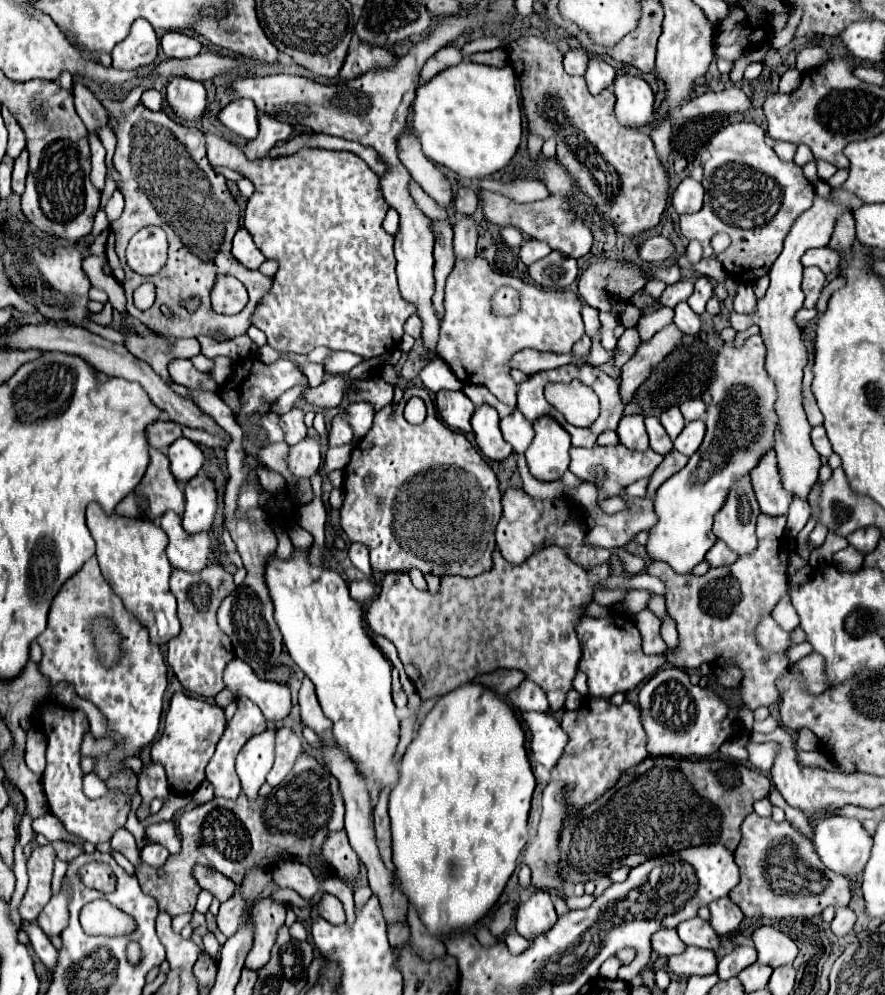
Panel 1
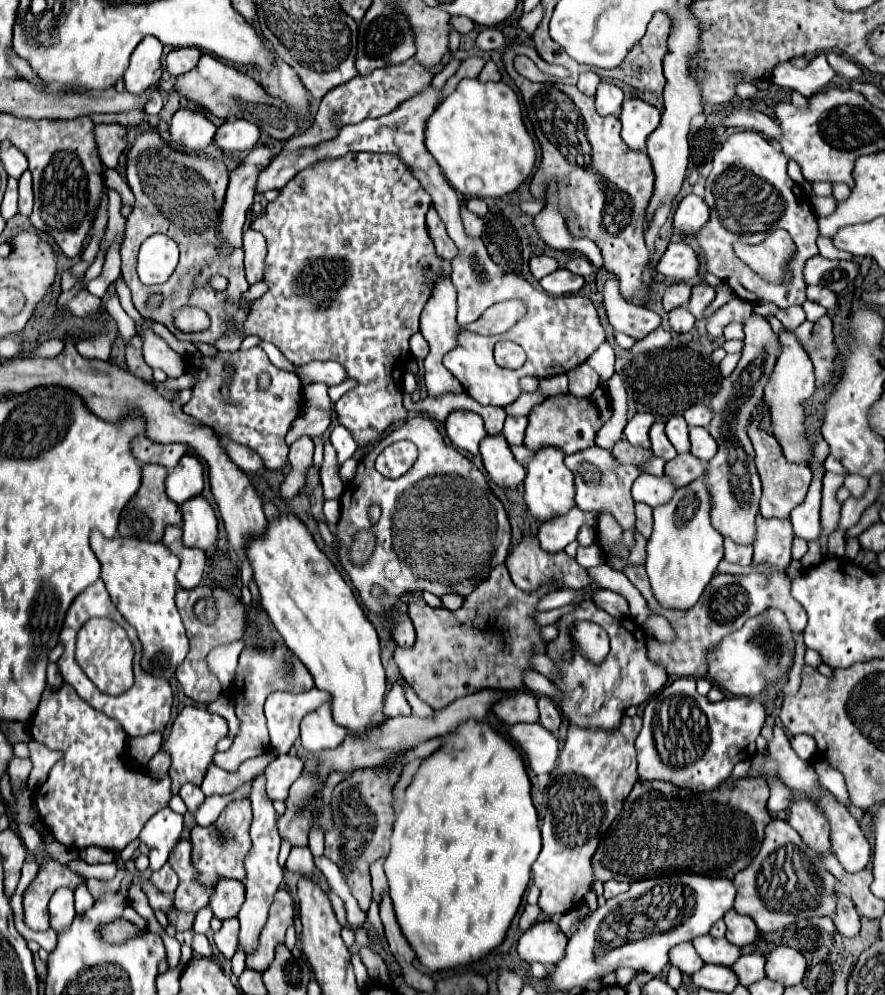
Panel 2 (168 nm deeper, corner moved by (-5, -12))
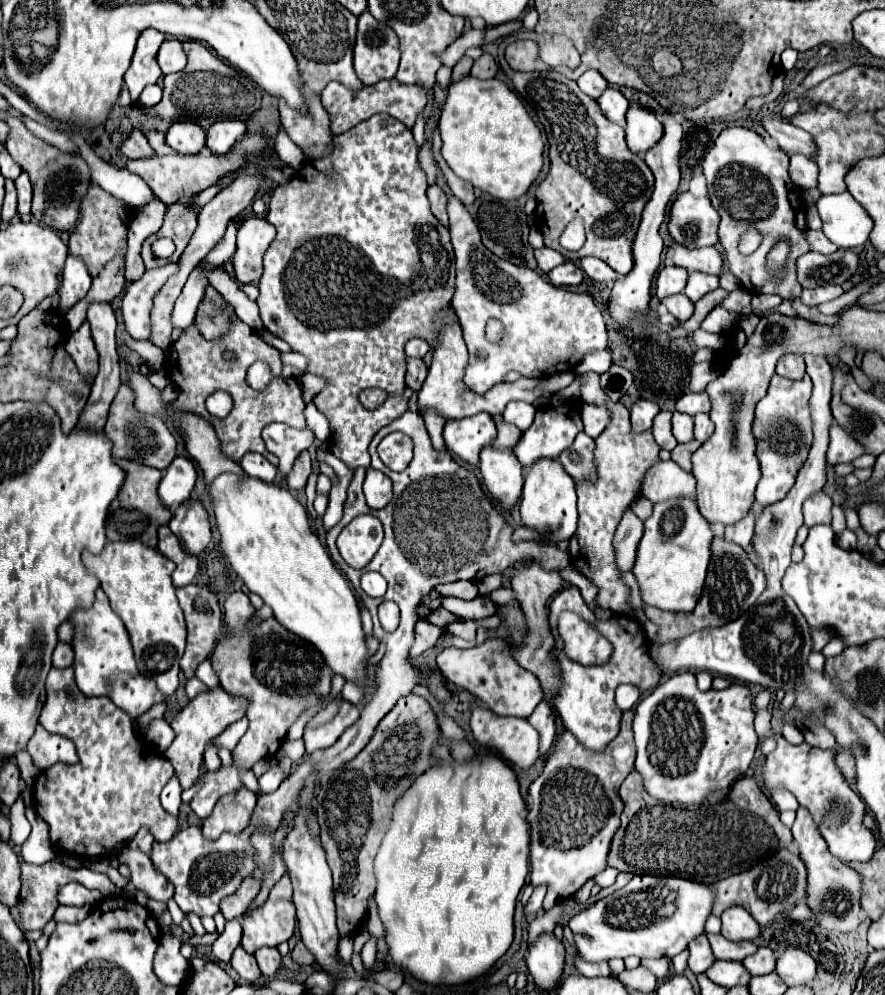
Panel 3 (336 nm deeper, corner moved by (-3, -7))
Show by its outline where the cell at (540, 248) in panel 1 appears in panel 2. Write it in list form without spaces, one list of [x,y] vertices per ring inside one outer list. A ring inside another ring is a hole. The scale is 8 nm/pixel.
[[[547,254],[533,256],[531,262],[529,262],[529,266],[531,266],[531,272],[533,272],[533,276],[537,280],[541,280],[543,276],[547,276],[547,274],[551,274],[551,272],[555,272],[559,268],[557,260],[553,256],[547,256]]]

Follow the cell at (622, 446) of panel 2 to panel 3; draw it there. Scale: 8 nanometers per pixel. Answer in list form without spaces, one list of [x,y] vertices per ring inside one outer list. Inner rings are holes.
[[[575,373],[575,377],[581,381],[581,399],[585,403],[593,405],[605,405],[611,411],[611,425],[597,437],[595,447],[595,463],[599,471],[599,481],[589,485],[579,485],[579,527],[575,535],[571,537],[569,555],[573,567],[583,573],[587,579],[591,579],[599,587],[597,605],[603,609],[609,609],[613,613],[629,613],[629,587],[621,579],[621,571],[617,567],[615,547],[613,547],[613,535],[621,521],[623,511],[639,497],[641,481],[645,471],[659,461],[659,445],[655,443],[651,431],[643,431],[635,435],[629,425],[629,409],[623,411],[621,403],[607,401],[607,395],[603,393],[599,385],[597,373]]]

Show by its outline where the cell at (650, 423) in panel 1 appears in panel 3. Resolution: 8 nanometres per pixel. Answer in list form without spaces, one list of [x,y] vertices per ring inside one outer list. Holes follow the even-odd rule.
[[[661,411],[657,417],[655,417],[655,423],[651,427],[653,431],[653,437],[657,441],[657,445],[661,449],[667,449],[667,451],[673,451],[673,447],[677,445],[673,433],[671,433],[671,411]]]

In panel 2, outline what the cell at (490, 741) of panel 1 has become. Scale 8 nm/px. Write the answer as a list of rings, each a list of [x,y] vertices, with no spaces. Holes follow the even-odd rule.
[[[465,722],[463,728],[457,728],[455,734],[445,736],[443,740],[445,740],[443,746],[435,754],[425,758],[425,762],[421,764],[421,768],[415,774],[415,780],[409,784],[409,788],[403,794],[401,810],[399,810],[395,826],[393,826],[393,834],[389,838],[391,850],[385,858],[385,876],[389,880],[389,896],[393,900],[397,924],[399,924],[405,940],[413,948],[417,960],[431,974],[477,962],[503,942],[503,938],[511,926],[511,920],[519,910],[523,892],[527,890],[527,884],[531,878],[531,864],[537,860],[537,856],[541,852],[541,832],[539,832],[539,824],[537,824],[537,810],[531,802],[531,782],[529,782],[529,776],[525,772],[525,764],[523,764],[523,758],[519,756],[519,752],[485,722]]]

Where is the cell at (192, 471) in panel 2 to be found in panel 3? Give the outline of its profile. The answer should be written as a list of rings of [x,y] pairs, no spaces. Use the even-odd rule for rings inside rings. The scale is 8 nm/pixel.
[[[175,457],[173,463],[167,467],[161,483],[159,483],[159,497],[167,507],[181,505],[189,499],[197,481],[197,469],[187,457]]]

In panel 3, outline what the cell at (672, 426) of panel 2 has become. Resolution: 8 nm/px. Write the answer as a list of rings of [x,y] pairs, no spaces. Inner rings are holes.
[[[675,411],[673,413],[673,435],[677,443],[689,443],[693,439],[693,417]]]

